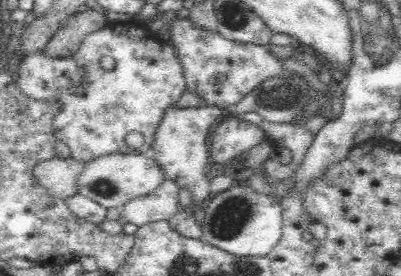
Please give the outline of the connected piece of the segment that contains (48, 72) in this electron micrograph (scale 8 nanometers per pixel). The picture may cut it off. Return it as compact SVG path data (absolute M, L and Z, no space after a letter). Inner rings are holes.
M130 20L111 23L105 27L102 27L101 29L98 29L97 31L88 33L85 36L85 39L81 41L78 51L76 51L72 57L50 58L42 54L42 52L36 52L32 55L24 56L21 59L19 70L17 71L17 77L17 86L22 90L23 94L26 94L28 97L31 97L35 100L42 100L46 102L56 100L56 102L60 104L58 113L55 113L54 119L52 119L52 132L54 132L54 136L56 136L58 141L65 143L69 147L71 156L79 162L90 161L90 159L94 159L94 157L108 155L108 153L150 154L150 151L152 150L152 143L154 141L154 135L156 133L158 124L162 121L164 112L170 106L174 106L178 99L182 97L182 93L184 93L184 91L187 89L187 81L185 80L181 61L178 59L177 49L170 45L170 43L162 41L158 42L156 39L148 37L142 31L140 31L140 27L138 27L138 25ZM104 55L112 57L112 59L115 61L115 66L111 70L105 70L100 65L100 59L102 59ZM132 131L138 131L138 133L142 133L142 135L144 135L143 145L137 149L130 148L124 140L124 137L126 137L128 133L132 133Z

